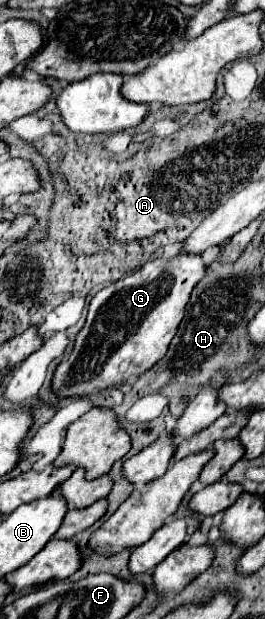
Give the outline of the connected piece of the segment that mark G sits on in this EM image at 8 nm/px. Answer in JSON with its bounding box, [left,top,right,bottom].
[53,253,207,395]

